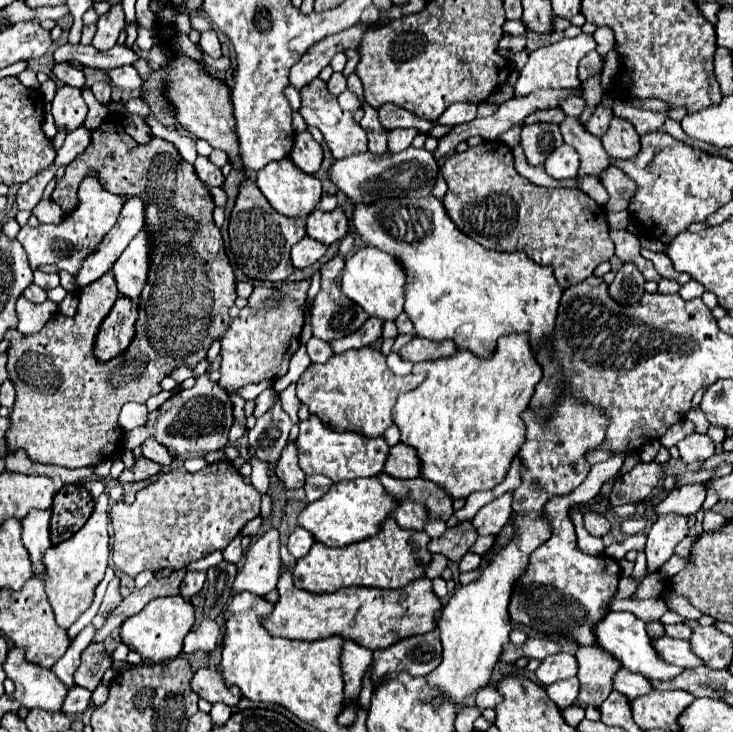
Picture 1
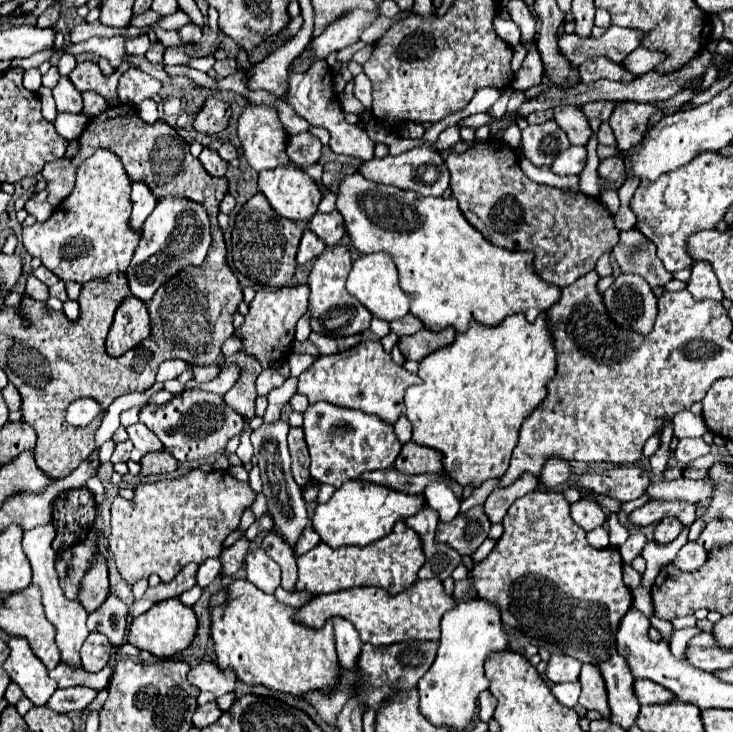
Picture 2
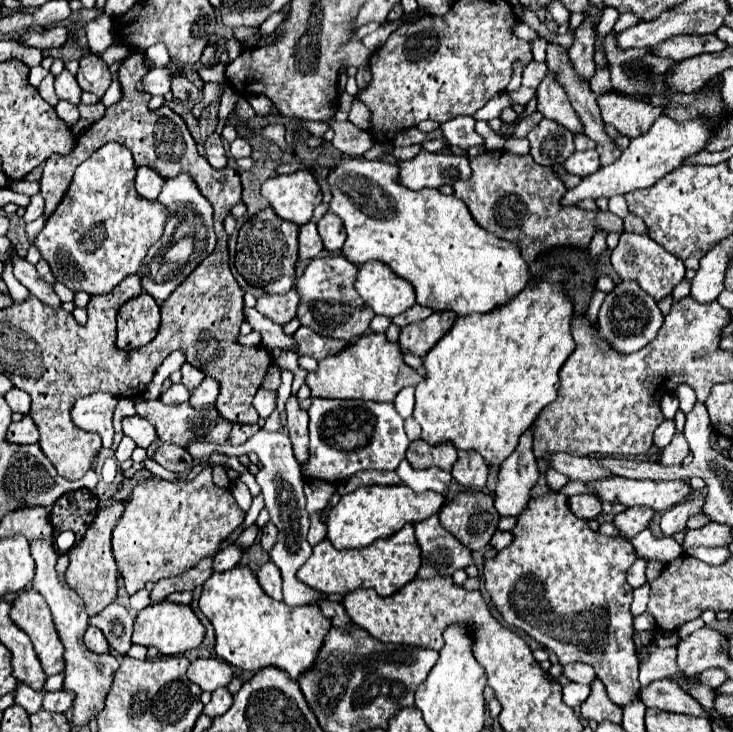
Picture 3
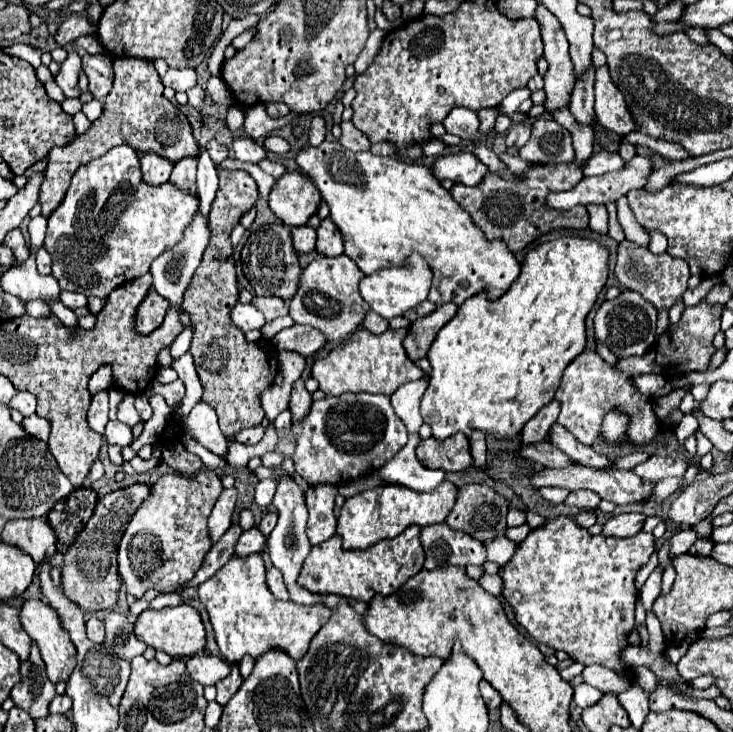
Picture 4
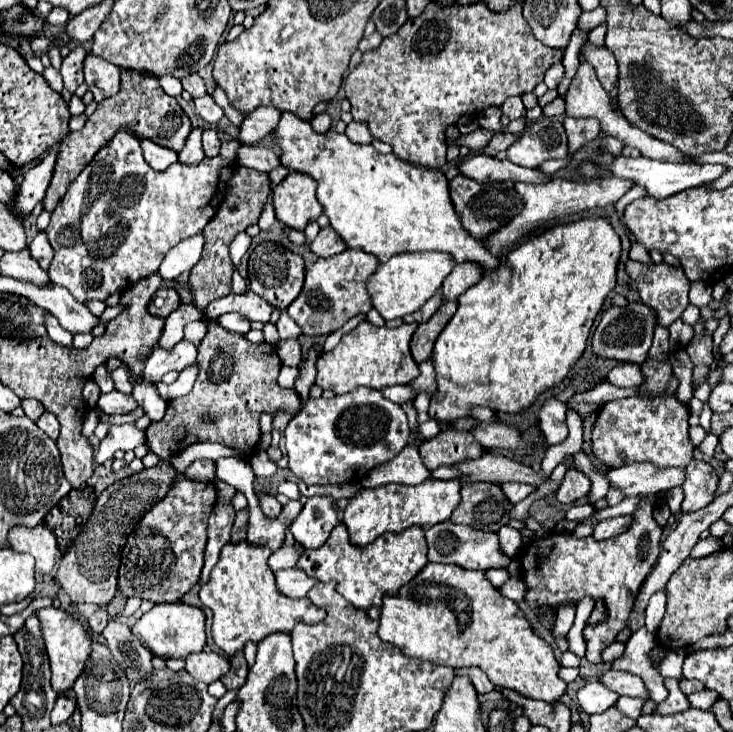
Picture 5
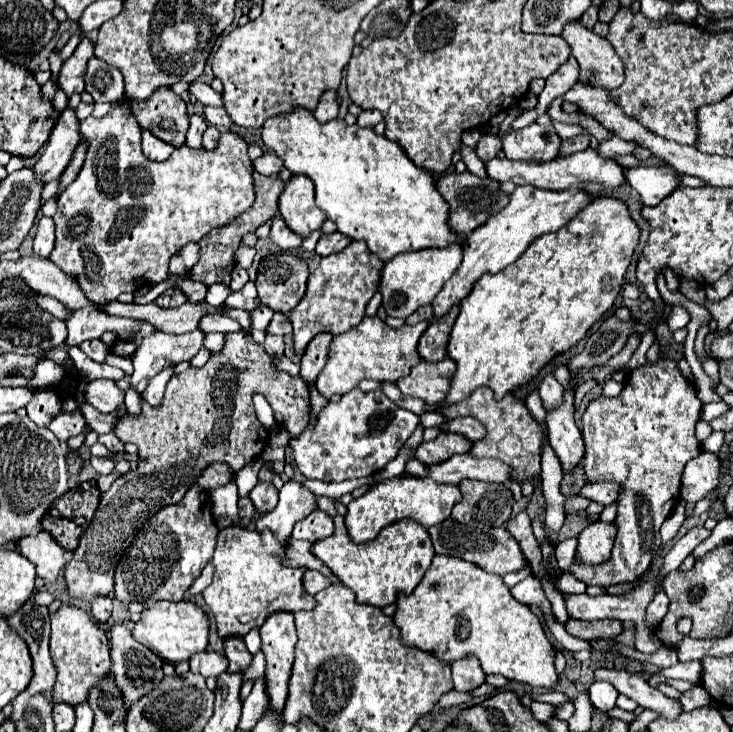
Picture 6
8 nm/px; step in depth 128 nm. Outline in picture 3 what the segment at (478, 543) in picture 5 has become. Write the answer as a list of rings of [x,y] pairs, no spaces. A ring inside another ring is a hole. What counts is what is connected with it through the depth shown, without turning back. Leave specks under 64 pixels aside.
[[[430,516],[414,524],[416,538],[422,548],[422,566],[418,570],[420,578],[432,576],[448,576],[454,574],[458,568],[466,568],[474,564],[472,550],[464,548],[460,540],[456,540],[450,532],[446,532],[438,516]]]

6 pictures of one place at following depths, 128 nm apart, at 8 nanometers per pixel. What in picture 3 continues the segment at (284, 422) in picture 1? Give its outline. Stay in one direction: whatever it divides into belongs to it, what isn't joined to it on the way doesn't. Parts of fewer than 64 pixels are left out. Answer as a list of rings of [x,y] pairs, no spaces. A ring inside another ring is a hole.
[[[260,430],[244,444],[244,450],[254,450],[258,454],[258,458],[260,458],[260,464],[262,464],[260,472],[256,474],[256,480],[258,480],[258,484],[262,488],[264,502],[266,502],[266,508],[270,512],[270,520],[278,528],[278,540],[272,546],[272,552],[268,552],[268,556],[282,572],[284,602],[288,606],[306,606],[306,604],[316,602],[318,608],[322,610],[322,614],[332,620],[332,626],[348,626],[350,618],[348,618],[348,614],[346,614],[346,610],[344,610],[344,606],[340,602],[328,600],[326,594],[320,594],[314,588],[308,588],[308,584],[298,582],[298,578],[296,578],[296,572],[310,558],[312,546],[306,540],[310,522],[308,522],[308,512],[306,512],[306,502],[304,502],[304,476],[300,472],[298,460],[294,458],[290,436],[286,436],[282,432]]]

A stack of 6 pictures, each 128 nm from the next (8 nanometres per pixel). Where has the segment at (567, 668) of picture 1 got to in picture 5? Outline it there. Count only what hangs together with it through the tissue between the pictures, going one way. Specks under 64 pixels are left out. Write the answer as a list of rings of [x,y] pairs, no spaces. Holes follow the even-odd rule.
[[[608,670],[602,674],[600,678],[610,690],[618,692],[620,696],[634,696],[634,698],[642,698],[642,700],[650,700],[648,688],[642,682],[640,676],[630,674],[630,672],[622,672],[622,670]]]

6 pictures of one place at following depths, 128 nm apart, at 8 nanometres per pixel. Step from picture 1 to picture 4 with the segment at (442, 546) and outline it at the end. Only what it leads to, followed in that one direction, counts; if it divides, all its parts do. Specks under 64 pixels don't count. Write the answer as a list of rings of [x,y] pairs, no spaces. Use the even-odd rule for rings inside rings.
[[[468,484],[458,490],[458,500],[446,518],[454,530],[488,542],[506,530],[508,500],[486,484]]]

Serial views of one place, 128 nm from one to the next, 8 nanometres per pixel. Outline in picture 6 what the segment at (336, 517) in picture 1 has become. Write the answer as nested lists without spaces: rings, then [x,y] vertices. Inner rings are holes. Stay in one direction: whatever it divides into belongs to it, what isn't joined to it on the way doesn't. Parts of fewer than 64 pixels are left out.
[[[402,474],[392,480],[384,480],[376,486],[372,486],[366,494],[360,498],[354,498],[348,504],[346,514],[346,528],[354,542],[368,542],[380,534],[380,530],[388,524],[394,524],[402,518],[410,518],[424,528],[430,528],[432,524],[440,524],[450,516],[452,506],[460,500],[460,488],[456,484],[438,484],[430,478],[416,478]]]

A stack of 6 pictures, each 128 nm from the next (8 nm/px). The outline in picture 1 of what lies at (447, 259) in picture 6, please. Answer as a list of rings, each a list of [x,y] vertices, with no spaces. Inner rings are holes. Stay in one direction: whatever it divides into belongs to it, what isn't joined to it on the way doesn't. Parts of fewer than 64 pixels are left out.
[[[366,246],[346,260],[346,268],[342,272],[342,292],[358,306],[362,306],[370,316],[380,320],[396,320],[404,312],[404,286],[404,268],[394,256],[382,250]]]

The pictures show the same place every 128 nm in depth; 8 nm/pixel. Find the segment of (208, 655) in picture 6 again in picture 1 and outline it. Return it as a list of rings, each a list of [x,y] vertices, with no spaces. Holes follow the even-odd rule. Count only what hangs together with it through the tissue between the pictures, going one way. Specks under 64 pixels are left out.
[[[198,668],[192,678],[192,690],[208,702],[224,702],[236,706],[240,700],[240,688],[228,688],[216,668]]]

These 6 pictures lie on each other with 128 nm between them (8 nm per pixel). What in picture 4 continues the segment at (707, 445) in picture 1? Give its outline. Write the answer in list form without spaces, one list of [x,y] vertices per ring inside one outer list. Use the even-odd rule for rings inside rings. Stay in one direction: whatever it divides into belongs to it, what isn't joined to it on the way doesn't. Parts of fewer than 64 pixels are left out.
[[[686,414],[684,418],[682,418],[682,422],[676,426],[676,440],[682,444],[690,434],[694,434],[698,430],[698,420],[694,418],[694,416],[690,416],[690,414]],[[664,454],[664,456],[650,456],[646,462],[638,464],[632,468],[632,472],[636,476],[640,476],[642,480],[648,480],[652,484],[660,482],[662,478],[682,478],[688,470],[688,462],[682,456],[672,456],[672,454]]]

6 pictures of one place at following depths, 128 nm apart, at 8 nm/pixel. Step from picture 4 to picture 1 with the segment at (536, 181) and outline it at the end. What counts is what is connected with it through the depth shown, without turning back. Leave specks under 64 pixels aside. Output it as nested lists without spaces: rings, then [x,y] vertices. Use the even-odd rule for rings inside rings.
[[[484,140],[478,146],[468,148],[466,152],[454,152],[446,158],[442,176],[448,184],[448,194],[442,200],[444,208],[462,232],[466,232],[484,248],[502,252],[522,250],[536,264],[552,266],[554,276],[564,290],[592,276],[594,268],[600,262],[610,260],[610,256],[614,254],[606,210],[578,188],[542,188],[532,184],[528,178],[516,172],[512,150],[500,140]]]

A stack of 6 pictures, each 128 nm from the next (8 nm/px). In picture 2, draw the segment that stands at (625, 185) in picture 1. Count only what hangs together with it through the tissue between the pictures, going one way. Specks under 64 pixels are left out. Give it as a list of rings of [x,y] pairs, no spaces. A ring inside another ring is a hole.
[[[610,156],[610,158],[604,158],[600,160],[600,166],[598,166],[598,174],[602,178],[608,178],[612,182],[622,182],[624,180],[624,162],[620,160],[620,156]]]

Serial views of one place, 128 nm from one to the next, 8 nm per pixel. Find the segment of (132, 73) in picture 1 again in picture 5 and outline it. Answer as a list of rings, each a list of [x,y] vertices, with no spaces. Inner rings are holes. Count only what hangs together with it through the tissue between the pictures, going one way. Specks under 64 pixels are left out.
[[[190,74],[190,76],[182,78],[182,86],[184,86],[184,90],[188,90],[192,94],[192,98],[200,98],[200,96],[208,94],[206,86],[204,86],[204,80],[200,78],[200,74]]]

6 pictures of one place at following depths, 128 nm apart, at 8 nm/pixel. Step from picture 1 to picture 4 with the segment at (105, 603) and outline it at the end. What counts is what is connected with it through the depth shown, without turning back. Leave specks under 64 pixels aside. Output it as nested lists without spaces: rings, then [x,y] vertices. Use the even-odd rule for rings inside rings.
[[[112,612],[110,616],[106,616],[104,624],[106,624],[106,640],[104,640],[104,644],[116,656],[130,662],[134,656],[144,654],[146,644],[136,638],[134,626],[128,622],[128,618],[124,614]]]

